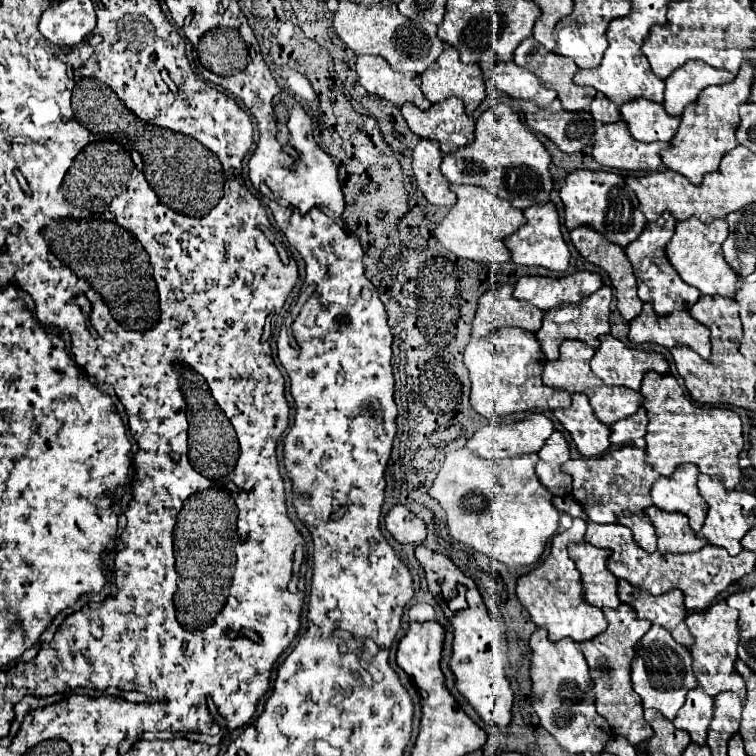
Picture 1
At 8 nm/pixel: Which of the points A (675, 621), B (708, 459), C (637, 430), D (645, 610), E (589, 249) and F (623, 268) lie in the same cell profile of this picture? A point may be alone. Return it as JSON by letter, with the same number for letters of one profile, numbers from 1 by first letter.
{"A":1,"B":2,"C":3,"D":1,"E":4,"F":4}

